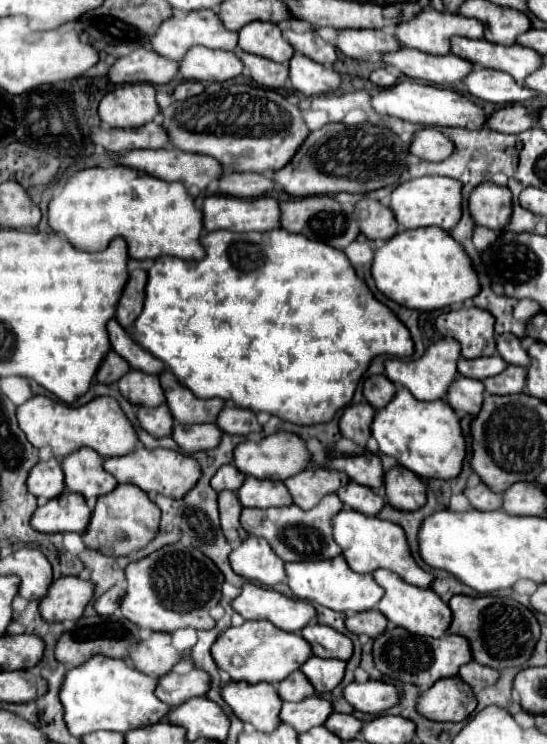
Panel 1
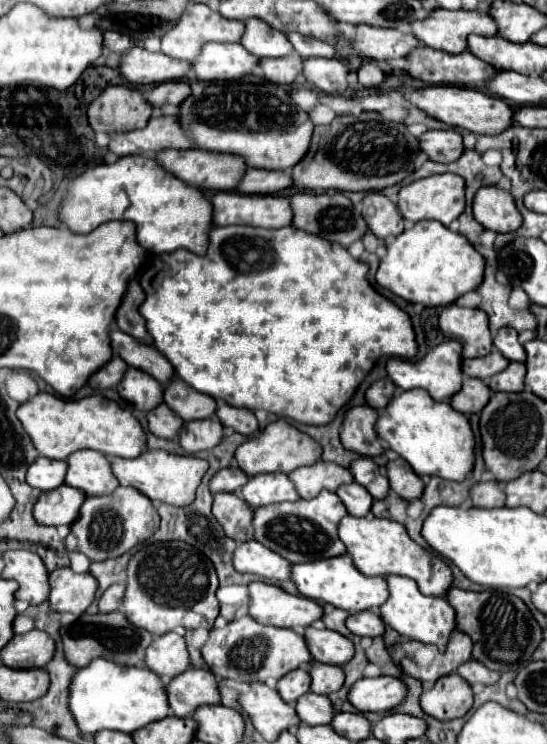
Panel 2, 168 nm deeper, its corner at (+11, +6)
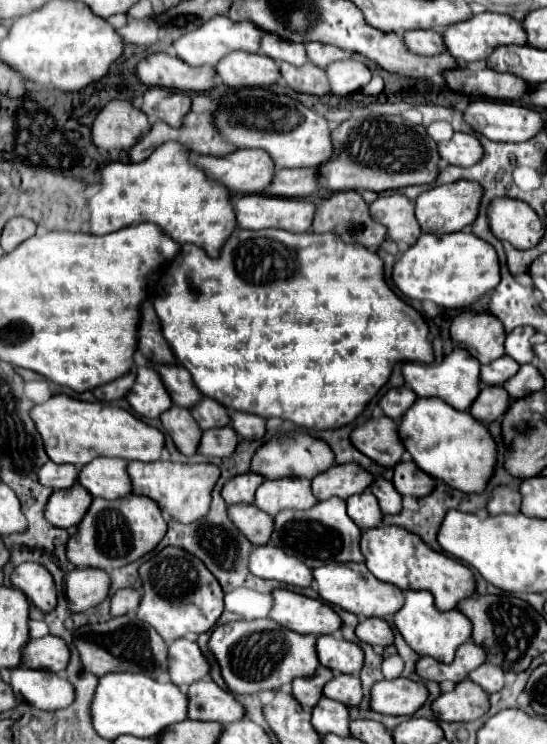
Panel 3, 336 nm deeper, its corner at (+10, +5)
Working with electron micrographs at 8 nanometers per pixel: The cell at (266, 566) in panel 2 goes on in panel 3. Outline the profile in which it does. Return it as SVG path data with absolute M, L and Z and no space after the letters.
M271 543L253 549L249 555L249 571L261 579L275 579L291 587L309 587L313 583L309 567L281 553L281 549Z

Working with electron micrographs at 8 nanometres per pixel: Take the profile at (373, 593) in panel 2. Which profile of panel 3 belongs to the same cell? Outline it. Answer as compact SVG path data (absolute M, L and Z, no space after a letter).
M335 563L335 565L323 565L319 569L313 569L313 581L317 587L319 597L325 603L337 605L349 613L363 615L363 617L389 617L395 611L401 609L405 595L399 587L393 587L391 583L383 583L375 579L365 563Z

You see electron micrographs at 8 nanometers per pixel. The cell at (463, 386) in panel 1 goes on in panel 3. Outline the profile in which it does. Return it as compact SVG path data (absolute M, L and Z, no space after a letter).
M481 387L477 399L473 401L469 413L479 421L497 421L509 407L509 395L503 387Z

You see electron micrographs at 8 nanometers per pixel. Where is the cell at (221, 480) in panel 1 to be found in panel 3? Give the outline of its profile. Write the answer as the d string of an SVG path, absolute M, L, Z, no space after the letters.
M243 473L243 475L235 475L231 477L223 489L221 489L221 497L225 499L227 505L231 503L253 503L255 497L255 489L261 485L261 475L257 473Z

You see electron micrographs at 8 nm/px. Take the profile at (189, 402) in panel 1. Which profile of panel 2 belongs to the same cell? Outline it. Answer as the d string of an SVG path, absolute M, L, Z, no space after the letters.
M174 378L166 384L164 390L164 402L184 420L206 420L216 414L216 400L208 394L196 392L192 386L188 386L184 380Z

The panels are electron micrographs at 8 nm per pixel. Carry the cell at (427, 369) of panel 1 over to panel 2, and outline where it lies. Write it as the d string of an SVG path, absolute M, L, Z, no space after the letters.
M456 340L442 342L440 346L432 348L420 362L410 362L402 358L390 358L388 360L388 376L394 380L394 384L402 390L412 390L412 388L424 388L430 392L434 400L450 400L454 392L460 392L462 388L462 344Z

